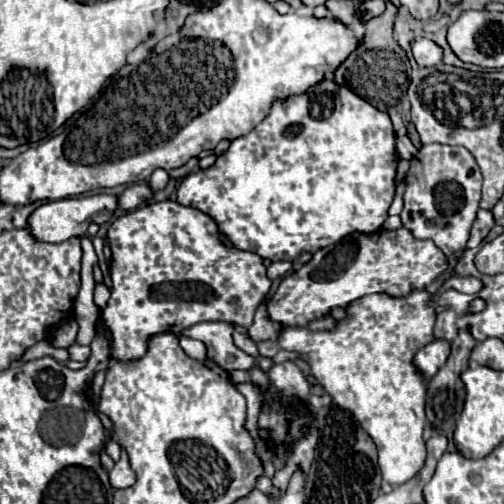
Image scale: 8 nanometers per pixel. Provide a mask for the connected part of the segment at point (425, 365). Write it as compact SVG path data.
M431 341L415 355L415 367L421 371L423 379L429 381L447 361L449 355L449 343L447 341Z

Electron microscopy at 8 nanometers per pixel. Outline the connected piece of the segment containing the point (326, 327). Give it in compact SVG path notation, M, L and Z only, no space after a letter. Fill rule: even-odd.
M323 317L323 319L315 319L309 323L311 331L333 331L337 325L337 321L333 317Z

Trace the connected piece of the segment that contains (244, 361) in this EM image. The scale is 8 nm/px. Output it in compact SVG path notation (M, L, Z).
M197 323L183 331L185 337L203 341L207 347L207 357L225 371L248 370L255 364L255 358L235 347L231 333L231 323Z

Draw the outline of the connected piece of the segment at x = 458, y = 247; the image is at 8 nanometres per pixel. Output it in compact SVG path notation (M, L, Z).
M441 143L423 145L411 159L407 177L405 177L405 193L403 193L403 211L401 221L403 227L413 233L415 239L431 239L445 255L459 255L465 249L465 243L469 239L469 229L475 221L479 199L481 199L481 171L477 167L477 161L465 147L451 147Z

